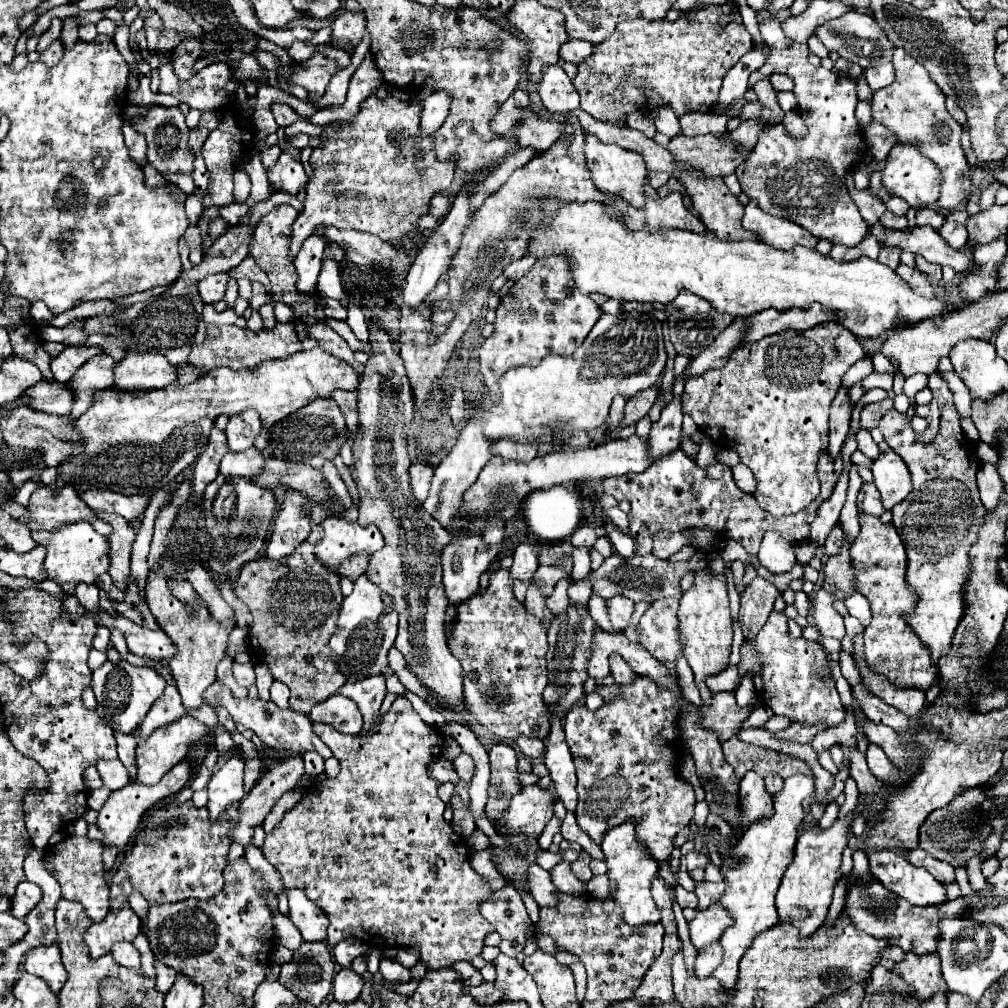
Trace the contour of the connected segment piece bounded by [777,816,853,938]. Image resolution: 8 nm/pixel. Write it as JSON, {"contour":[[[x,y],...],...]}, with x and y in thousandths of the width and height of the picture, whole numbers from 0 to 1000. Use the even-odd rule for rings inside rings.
{"contour":[[[840,810],[840,813],[830,812],[822,823],[814,823],[813,819],[809,819],[807,825],[805,823],[797,825],[791,831],[789,853],[779,863],[773,885],[771,885],[771,905],[773,905],[775,915],[785,915],[787,919],[793,921],[795,931],[803,931],[818,915],[824,889],[826,889],[826,881],[832,871],[834,845],[840,839],[840,827],[842,827],[844,813],[846,810]],[[797,907],[803,907],[803,909],[797,909]]]}

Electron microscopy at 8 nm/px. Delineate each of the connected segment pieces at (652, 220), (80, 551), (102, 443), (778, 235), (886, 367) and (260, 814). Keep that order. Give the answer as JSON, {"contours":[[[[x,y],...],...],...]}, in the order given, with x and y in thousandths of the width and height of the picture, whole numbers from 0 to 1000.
{"contours":[[[[664,190],[660,196],[640,194],[640,206],[632,208],[620,200],[622,222],[626,226],[676,226],[699,232],[699,224],[691,212],[680,206],[674,190]]],[[[74,518],[72,522],[64,522],[55,528],[31,528],[33,536],[39,542],[45,542],[45,569],[49,575],[57,577],[64,589],[72,589],[78,577],[94,579],[94,575],[108,565],[108,542],[104,532],[96,530],[88,518]]],[[[311,345],[307,349],[289,351],[283,357],[267,357],[253,363],[253,367],[229,367],[229,365],[213,365],[201,373],[197,373],[189,381],[168,381],[158,387],[150,387],[144,391],[118,391],[114,387],[102,387],[94,391],[92,403],[76,417],[74,427],[78,429],[76,440],[82,448],[68,452],[64,458],[57,462],[57,482],[59,488],[63,482],[74,482],[80,488],[86,486],[110,486],[124,492],[140,490],[152,492],[158,484],[170,480],[178,468],[193,458],[193,454],[203,446],[209,423],[219,409],[227,413],[237,411],[241,407],[253,407],[259,413],[261,423],[269,423],[289,409],[297,407],[305,399],[313,395],[326,395],[332,385],[338,387],[354,387],[356,371],[342,359],[334,357],[332,353]]],[[[747,198],[739,204],[737,226],[747,230],[755,240],[761,240],[763,244],[773,246],[773,248],[783,248],[791,242],[809,246],[813,240],[813,236],[809,236],[807,232],[803,232],[803,228],[791,224],[789,220],[757,212],[751,206],[751,200],[747,200]]],[[[874,349],[866,351],[866,363],[868,363],[868,369],[884,369],[884,371],[888,371],[886,361],[884,361],[884,359],[882,359],[882,355],[880,355],[880,353],[876,353]]],[[[289,750],[289,752],[283,752],[279,758],[273,758],[269,760],[269,764],[251,780],[251,784],[241,792],[239,800],[237,800],[237,812],[235,812],[235,817],[227,823],[227,829],[231,835],[237,835],[241,841],[247,841],[249,833],[251,833],[251,823],[253,819],[261,817],[263,810],[269,806],[269,802],[273,800],[273,796],[285,786],[289,784],[295,774],[301,770],[301,752],[299,750]]]]}

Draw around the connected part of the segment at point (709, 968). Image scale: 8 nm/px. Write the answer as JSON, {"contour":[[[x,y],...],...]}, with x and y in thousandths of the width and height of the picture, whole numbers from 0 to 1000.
{"contour":[[[709,935],[701,940],[697,940],[689,952],[689,964],[691,968],[699,970],[699,968],[705,968],[705,964],[711,960],[711,956],[715,954],[715,938]]]}

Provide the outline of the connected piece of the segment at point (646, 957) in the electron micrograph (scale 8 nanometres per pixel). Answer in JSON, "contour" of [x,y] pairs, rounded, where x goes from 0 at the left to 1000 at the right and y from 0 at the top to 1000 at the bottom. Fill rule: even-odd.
{"contour":[[[553,885],[553,899],[535,901],[535,915],[531,925],[535,929],[547,929],[553,942],[563,942],[570,946],[582,965],[582,982],[580,990],[584,993],[598,992],[604,994],[619,993],[628,990],[640,962],[656,946],[658,919],[634,919],[626,921],[616,913],[616,903],[608,893],[592,893],[586,889],[568,889]]]}

